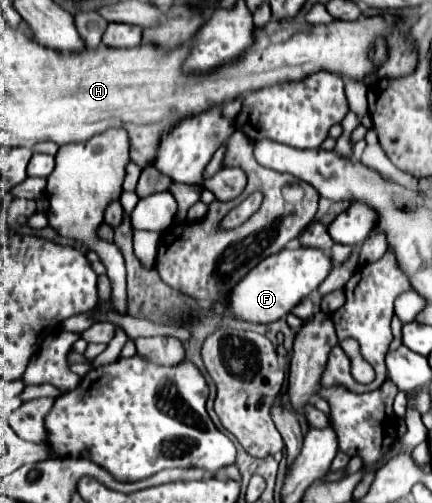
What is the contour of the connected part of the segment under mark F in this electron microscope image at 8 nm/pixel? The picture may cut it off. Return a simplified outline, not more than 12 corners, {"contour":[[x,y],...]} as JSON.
{"contour":[[281,250],[251,268],[223,312],[251,324],[285,318],[333,262]]}

